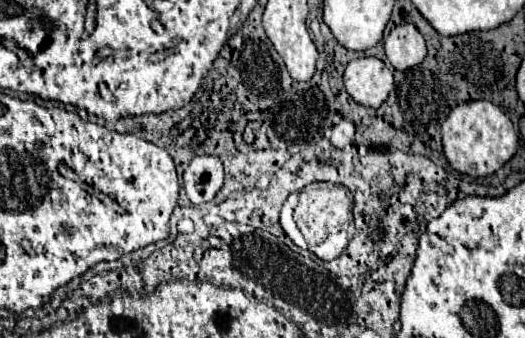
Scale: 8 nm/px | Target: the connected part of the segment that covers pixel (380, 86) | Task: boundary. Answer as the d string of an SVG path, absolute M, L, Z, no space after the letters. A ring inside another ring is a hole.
M364 56L346 66L344 86L354 102L378 108L394 88L394 78L382 60Z

